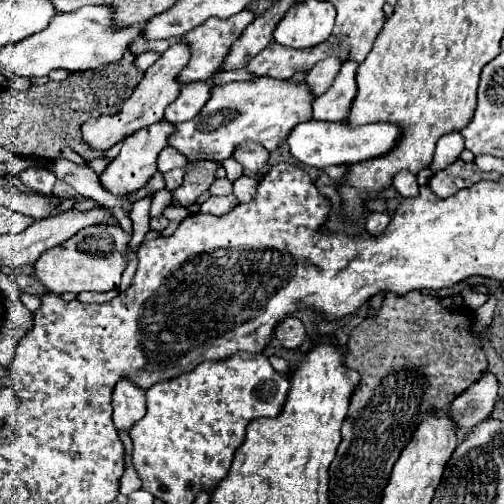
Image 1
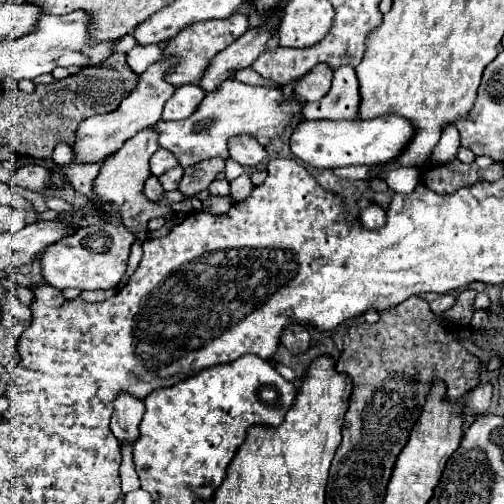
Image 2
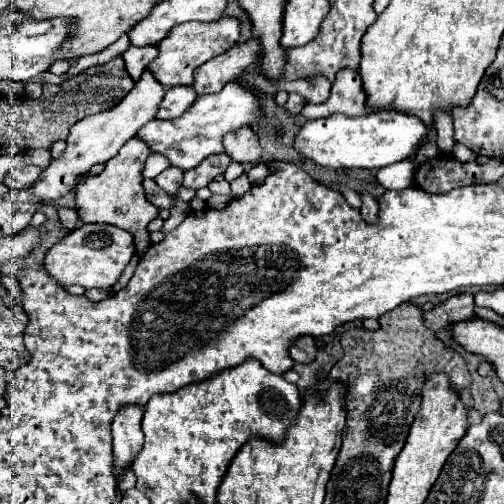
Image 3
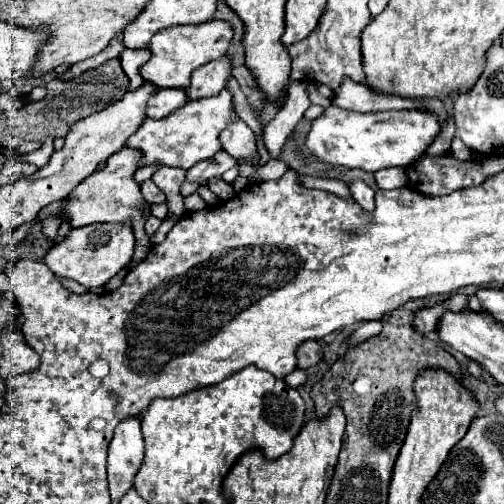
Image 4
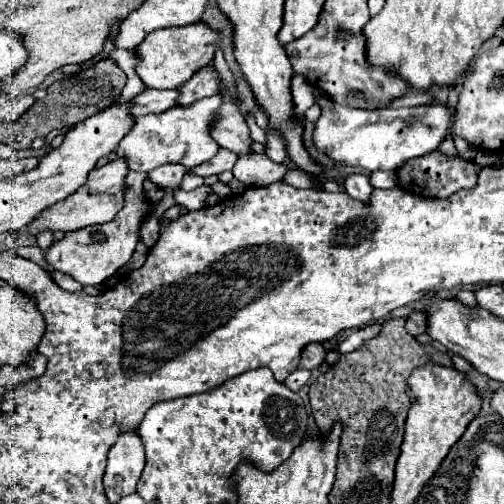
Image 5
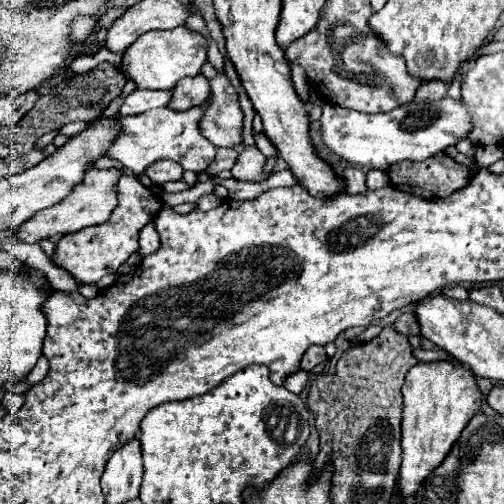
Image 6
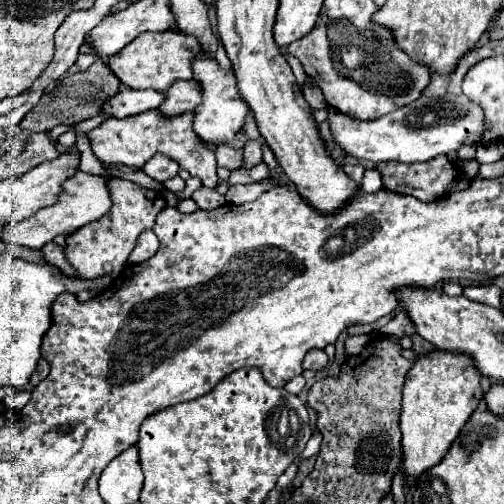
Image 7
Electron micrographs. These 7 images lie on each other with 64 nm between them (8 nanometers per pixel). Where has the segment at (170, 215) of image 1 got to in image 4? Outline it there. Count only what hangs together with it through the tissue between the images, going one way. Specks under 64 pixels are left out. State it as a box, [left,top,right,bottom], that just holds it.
[60,148,152,266]

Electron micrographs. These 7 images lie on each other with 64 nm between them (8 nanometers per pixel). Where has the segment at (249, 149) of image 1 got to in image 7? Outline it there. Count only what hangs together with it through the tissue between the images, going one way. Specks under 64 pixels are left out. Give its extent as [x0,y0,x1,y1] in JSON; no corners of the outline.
[194,54,248,144]

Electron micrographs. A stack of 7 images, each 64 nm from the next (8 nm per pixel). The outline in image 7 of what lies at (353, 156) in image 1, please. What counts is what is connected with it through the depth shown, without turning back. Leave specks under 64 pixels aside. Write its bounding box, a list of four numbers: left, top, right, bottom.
[328,94,484,162]

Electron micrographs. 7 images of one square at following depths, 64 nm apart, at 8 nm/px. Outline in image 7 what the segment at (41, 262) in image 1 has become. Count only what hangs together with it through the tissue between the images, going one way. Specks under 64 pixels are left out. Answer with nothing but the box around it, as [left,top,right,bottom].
[64,178,166,280]

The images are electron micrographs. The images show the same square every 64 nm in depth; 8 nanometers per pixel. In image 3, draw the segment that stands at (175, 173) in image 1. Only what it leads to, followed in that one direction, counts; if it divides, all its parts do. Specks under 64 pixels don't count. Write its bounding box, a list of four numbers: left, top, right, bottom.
[154,166,182,196]

